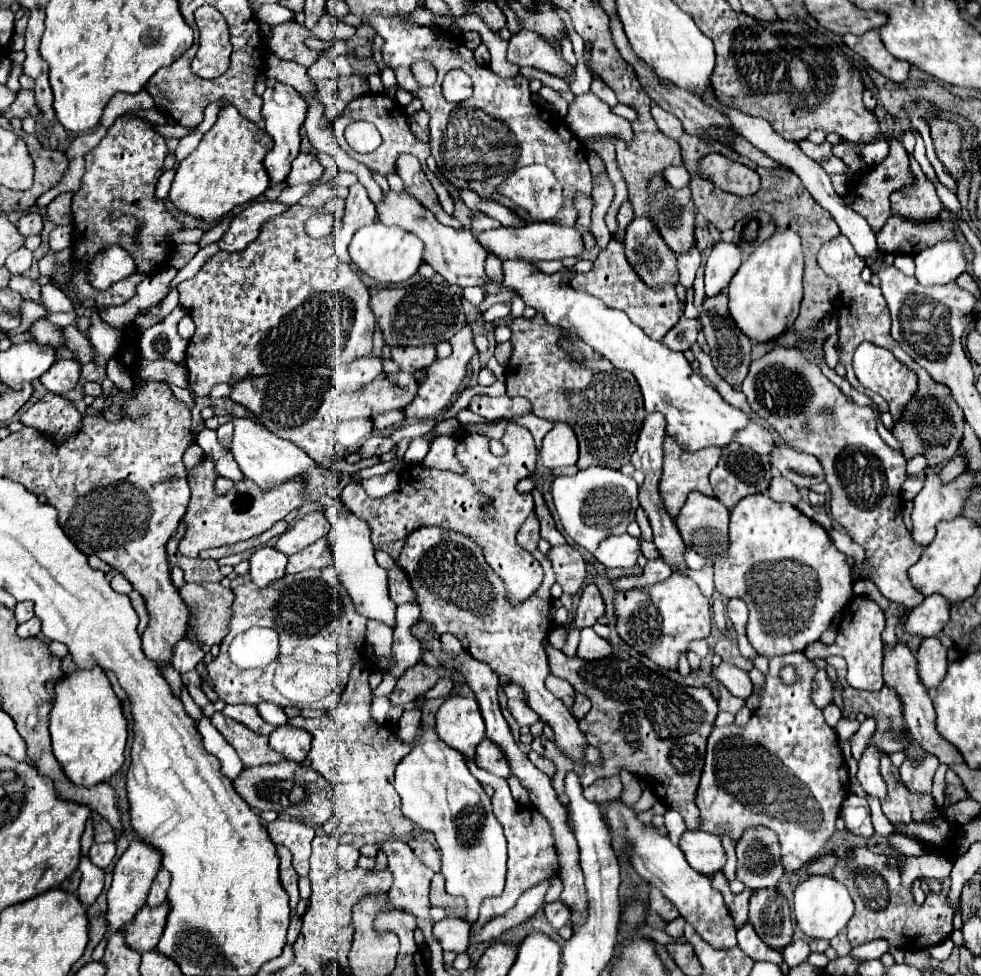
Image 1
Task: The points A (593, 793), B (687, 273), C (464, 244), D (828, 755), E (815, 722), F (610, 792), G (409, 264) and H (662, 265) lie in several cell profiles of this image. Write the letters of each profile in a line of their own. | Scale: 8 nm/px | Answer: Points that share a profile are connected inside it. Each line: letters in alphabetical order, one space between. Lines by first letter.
A F
B
C
D E
G
H

